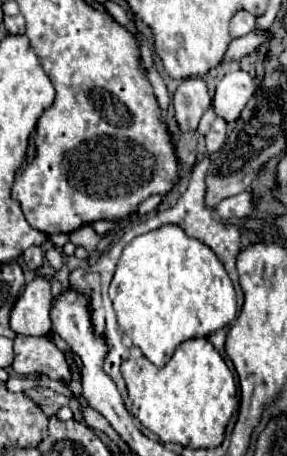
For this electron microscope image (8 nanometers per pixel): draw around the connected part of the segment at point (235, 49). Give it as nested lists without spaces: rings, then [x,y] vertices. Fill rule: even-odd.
[[[249,33],[245,37],[239,37],[239,39],[233,39],[229,49],[227,49],[227,55],[225,55],[225,63],[229,61],[239,61],[241,57],[257,51],[257,47],[267,39],[267,33]]]

